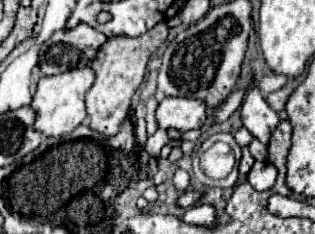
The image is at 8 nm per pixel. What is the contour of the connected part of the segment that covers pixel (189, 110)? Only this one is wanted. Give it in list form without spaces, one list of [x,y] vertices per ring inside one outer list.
[[[162,97],[156,109],[160,129],[178,129],[186,133],[200,129],[206,121],[206,103],[192,97]]]

